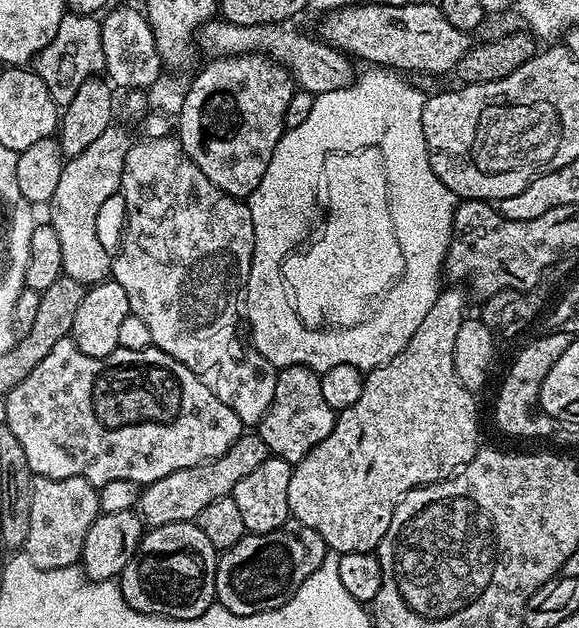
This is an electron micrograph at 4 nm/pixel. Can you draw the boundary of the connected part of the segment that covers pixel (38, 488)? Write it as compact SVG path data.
M31 478L29 503L29 535L21 547L22 552L42 569L70 569L83 556L85 535L98 519L99 489L85 479Z

